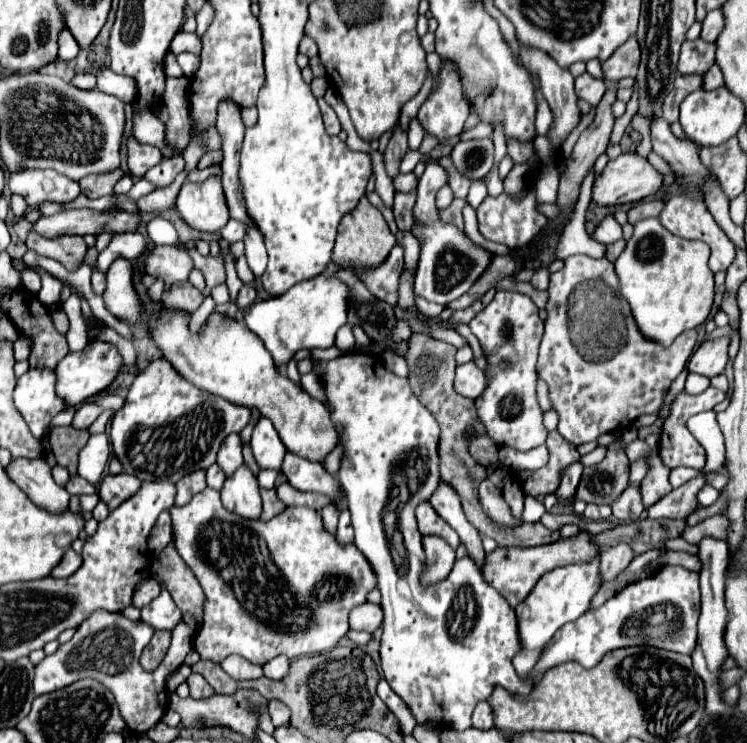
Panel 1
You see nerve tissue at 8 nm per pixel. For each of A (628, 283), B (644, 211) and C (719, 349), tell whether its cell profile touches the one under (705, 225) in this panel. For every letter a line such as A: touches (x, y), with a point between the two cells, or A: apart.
A: touches (688, 239)
B: touches (662, 208)
C: apart

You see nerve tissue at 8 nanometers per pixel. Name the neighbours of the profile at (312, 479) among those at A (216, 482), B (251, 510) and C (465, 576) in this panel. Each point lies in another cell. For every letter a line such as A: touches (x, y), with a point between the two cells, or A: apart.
A: apart
B: apart
C: touches (342, 489)

